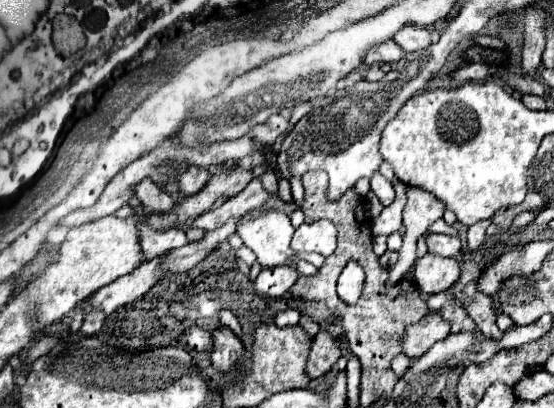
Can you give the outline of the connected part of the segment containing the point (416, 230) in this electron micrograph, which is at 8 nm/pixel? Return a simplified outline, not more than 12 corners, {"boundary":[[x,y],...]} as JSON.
{"boundary":[[407,188],[403,246],[389,286],[413,266],[417,238],[443,218],[445,204],[423,188]]}

